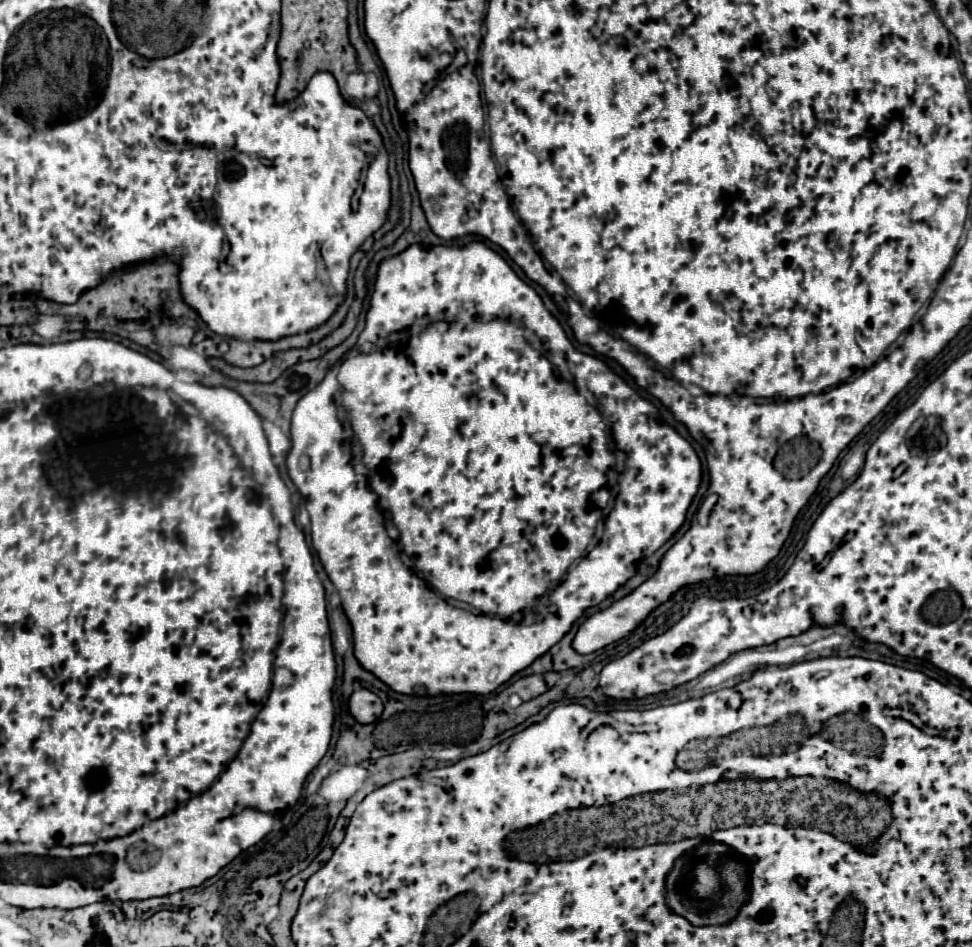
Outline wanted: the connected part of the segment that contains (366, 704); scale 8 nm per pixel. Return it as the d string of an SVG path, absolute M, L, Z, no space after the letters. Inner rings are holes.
M361 688L351 694L349 712L359 724L371 724L371 722L379 720L381 712L383 712L383 704L377 694Z

